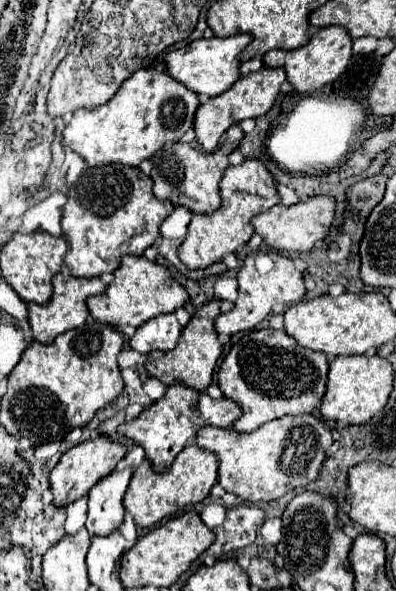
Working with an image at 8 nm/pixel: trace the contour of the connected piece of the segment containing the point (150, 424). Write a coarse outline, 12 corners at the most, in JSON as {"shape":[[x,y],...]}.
{"shape":[[186,385],[166,395],[118,435],[146,451],[156,473],[204,425],[230,427],[242,415],[226,399]]}

